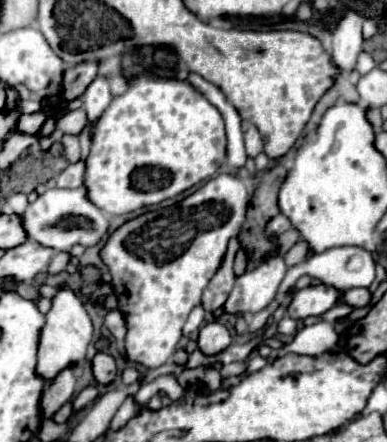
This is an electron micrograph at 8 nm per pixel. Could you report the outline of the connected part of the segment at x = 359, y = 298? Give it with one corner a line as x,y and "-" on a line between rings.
351,288
345,292
345,302
355,308
365,306
369,302
369,298
371,298
371,292
367,288

